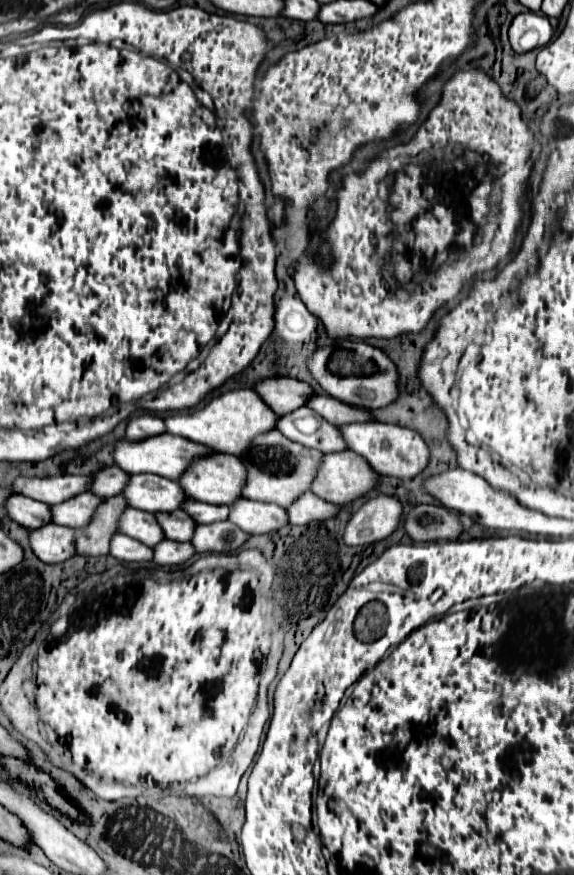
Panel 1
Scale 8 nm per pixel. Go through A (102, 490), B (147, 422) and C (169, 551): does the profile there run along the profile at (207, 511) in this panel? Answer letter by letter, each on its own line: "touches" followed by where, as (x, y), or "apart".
A: apart
B: apart
C: apart

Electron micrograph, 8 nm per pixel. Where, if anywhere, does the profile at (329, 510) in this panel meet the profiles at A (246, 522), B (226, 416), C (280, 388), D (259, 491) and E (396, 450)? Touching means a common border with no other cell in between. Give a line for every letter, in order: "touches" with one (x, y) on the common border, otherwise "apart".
A: touches (288, 515)
B: apart
C: apart
D: touches (299, 498)
E: apart

